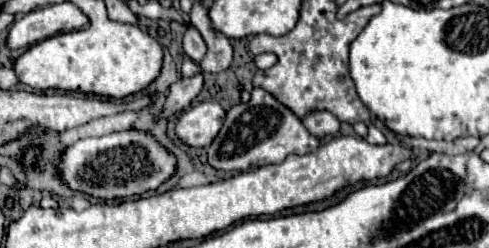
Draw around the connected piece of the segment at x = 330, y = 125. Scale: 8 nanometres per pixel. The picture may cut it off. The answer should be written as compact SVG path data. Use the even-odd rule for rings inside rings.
M312 111L302 121L304 121L306 129L316 137L336 135L340 129L340 121L334 119L334 115L330 115L330 111Z

